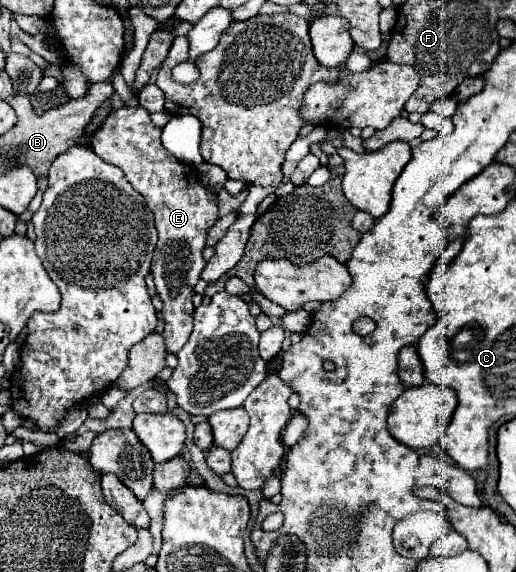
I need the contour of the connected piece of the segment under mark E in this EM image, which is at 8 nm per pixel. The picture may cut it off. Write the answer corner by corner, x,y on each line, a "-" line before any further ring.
123,106
113,110
105,124
95,132
93,152
105,162
123,170
127,182
145,198
155,216
159,240
153,252
151,274
156,292
163,300
163,338
167,350
177,354
191,334
195,310
191,298
195,294
193,288
199,280
199,274
207,264
201,254
205,248
207,232
219,220
217,196
203,186
195,166
179,162
169,150
163,148
161,128
153,126
149,112
141,106

